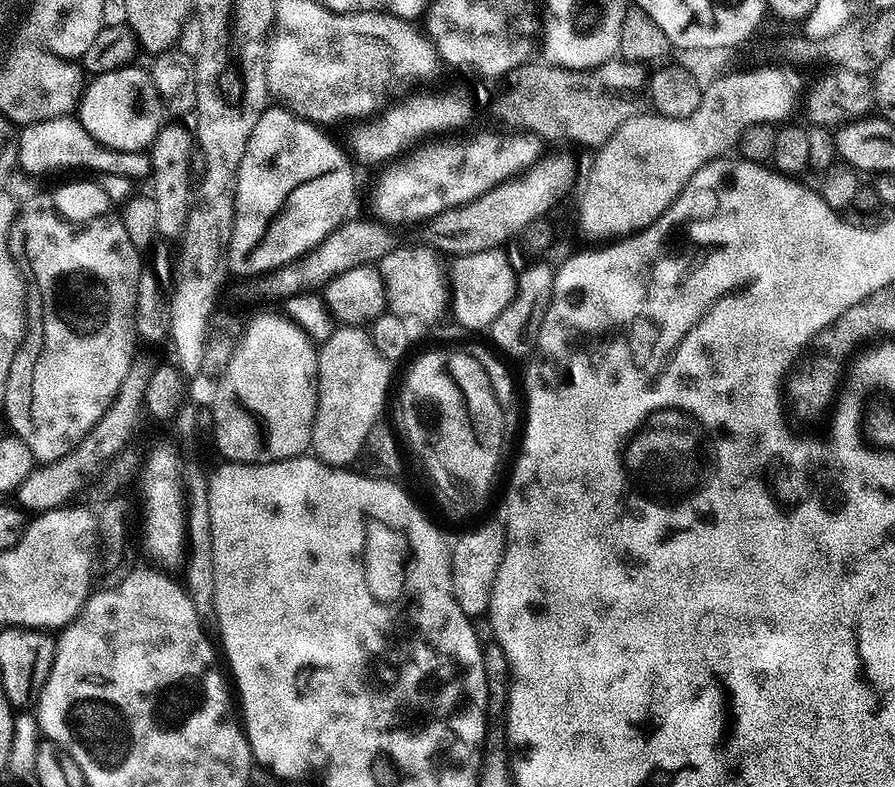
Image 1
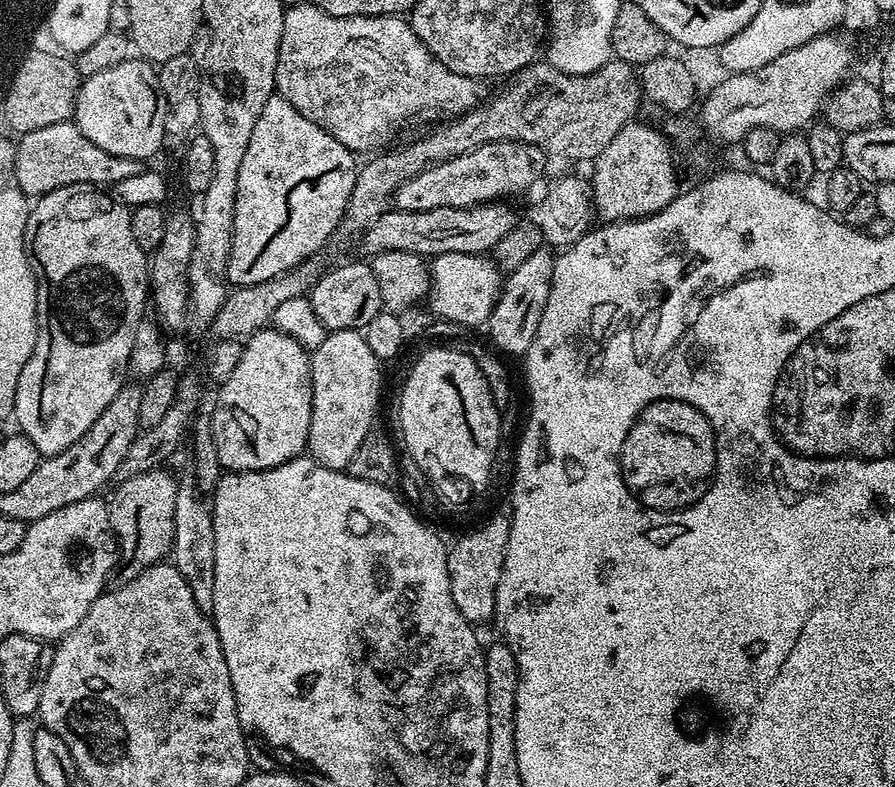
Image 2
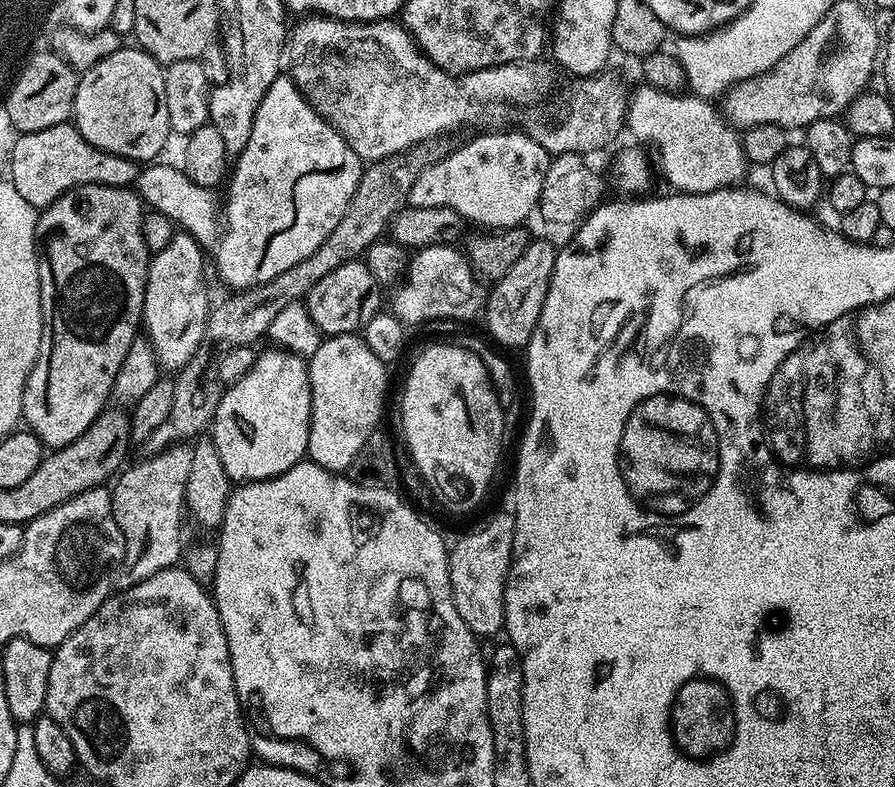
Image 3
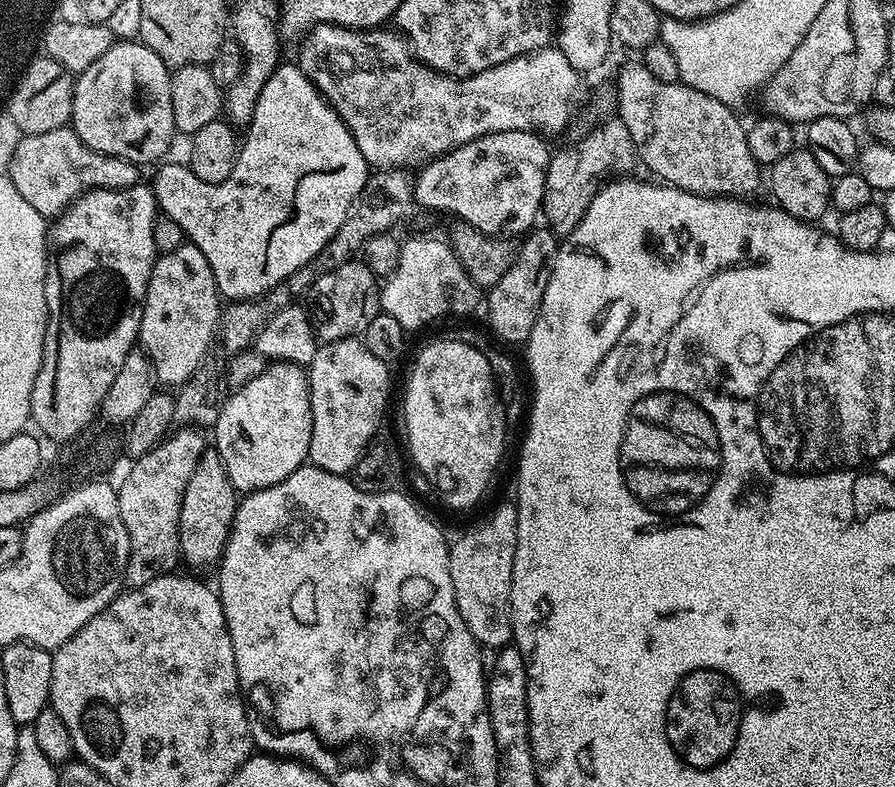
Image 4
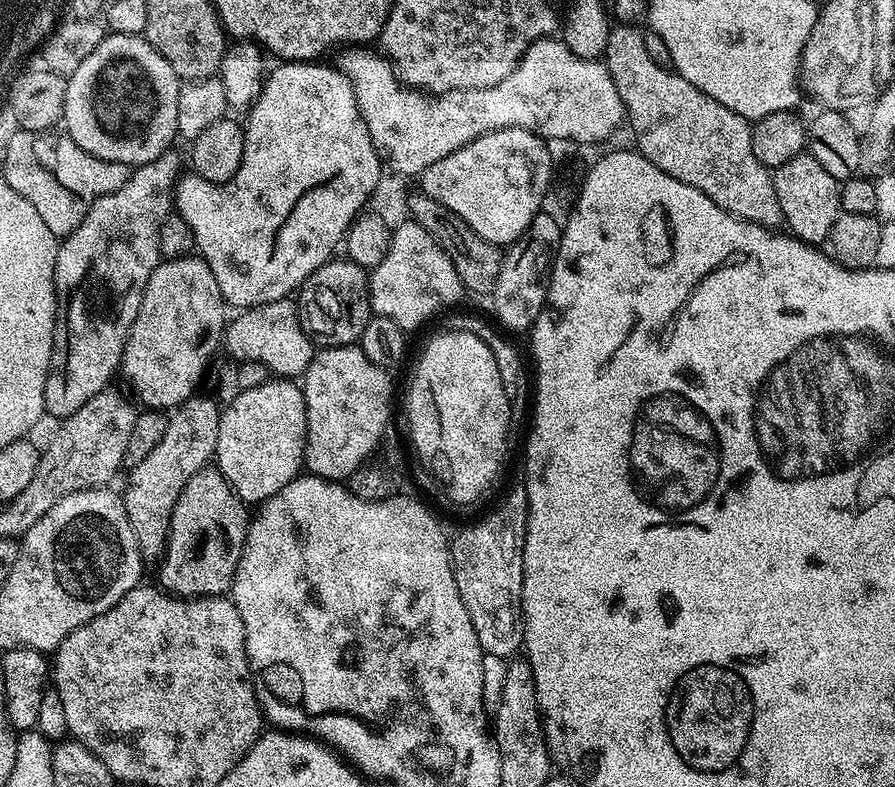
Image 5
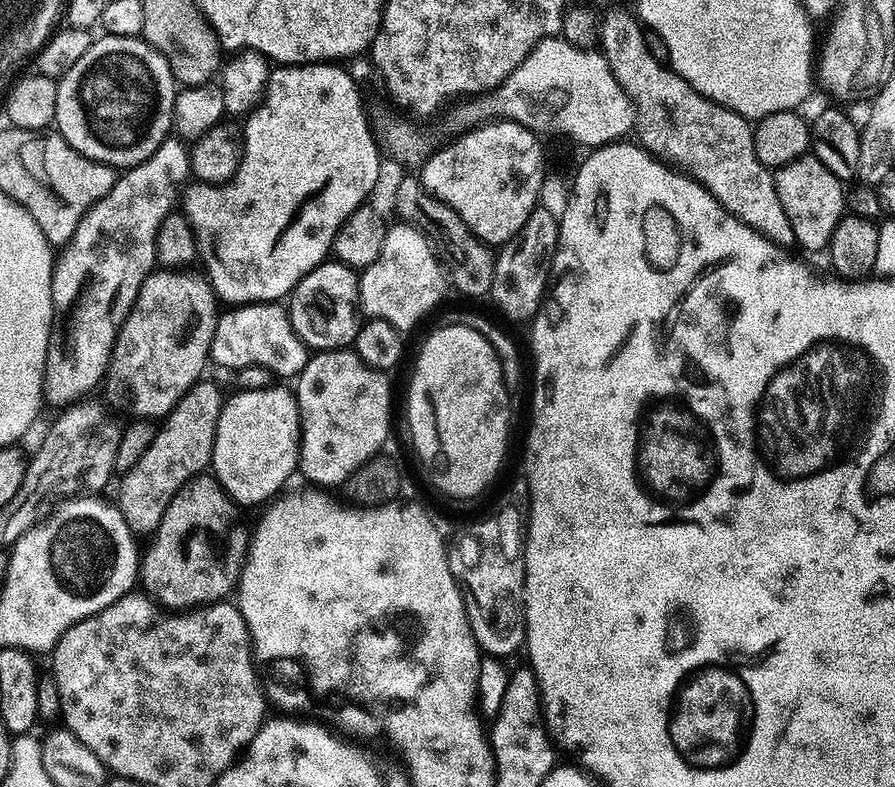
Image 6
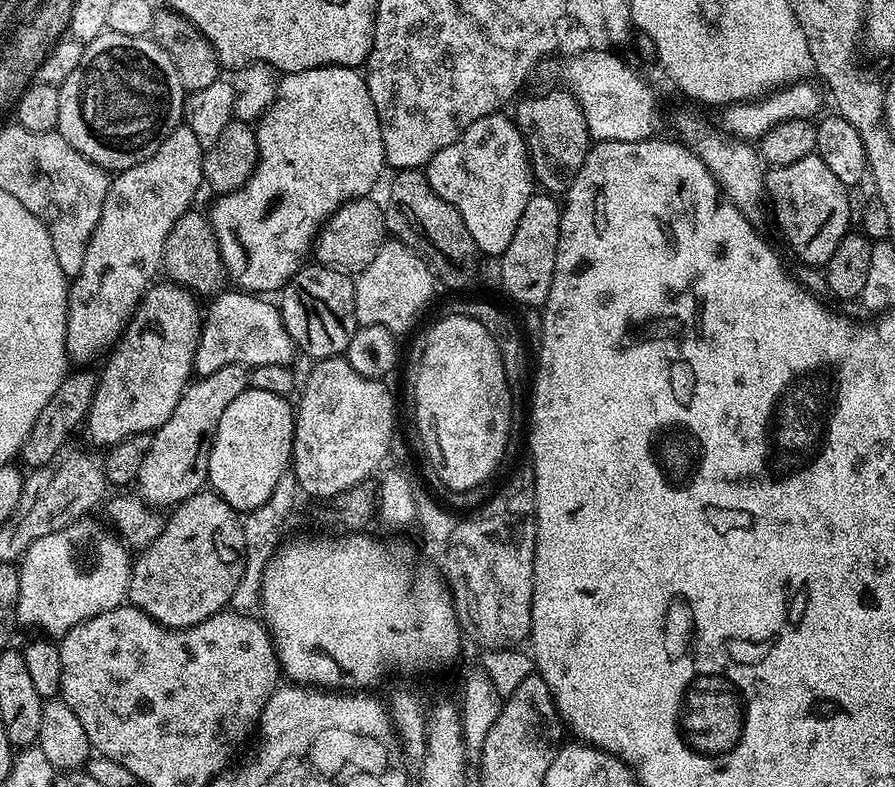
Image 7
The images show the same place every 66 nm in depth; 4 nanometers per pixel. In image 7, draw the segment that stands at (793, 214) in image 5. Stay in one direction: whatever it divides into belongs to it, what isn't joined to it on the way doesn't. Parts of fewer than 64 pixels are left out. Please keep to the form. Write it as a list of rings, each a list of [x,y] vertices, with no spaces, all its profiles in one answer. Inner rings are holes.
[[[815,154],[806,158],[798,158],[798,162],[790,162],[790,166],[769,167],[764,174],[764,190],[766,193],[767,207],[772,207],[772,220],[776,223],[776,228],[780,231],[782,239],[788,243],[788,248],[804,264],[827,265],[830,254],[838,250],[838,242],[848,235],[850,225],[848,219],[853,219],[854,208],[848,205],[849,189],[822,162],[822,158]]]

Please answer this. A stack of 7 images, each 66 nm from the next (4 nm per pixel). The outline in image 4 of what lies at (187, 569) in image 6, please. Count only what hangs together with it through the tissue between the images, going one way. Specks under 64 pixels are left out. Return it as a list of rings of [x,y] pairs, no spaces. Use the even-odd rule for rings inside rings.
[[[205,447],[198,458],[198,466],[194,466],[194,474],[190,474],[190,482],[186,482],[186,490],[180,507],[180,551],[179,555],[192,568],[208,568],[219,565],[228,535],[232,529],[232,519],[236,513],[238,493],[226,474],[226,466],[222,466],[222,458],[216,453],[215,447]]]

